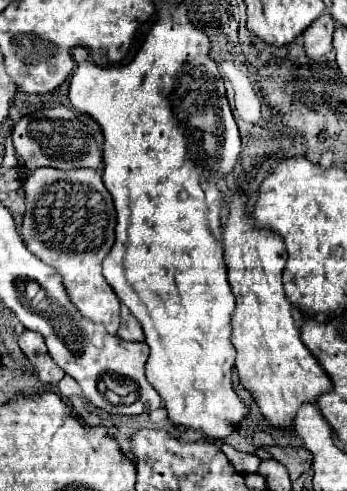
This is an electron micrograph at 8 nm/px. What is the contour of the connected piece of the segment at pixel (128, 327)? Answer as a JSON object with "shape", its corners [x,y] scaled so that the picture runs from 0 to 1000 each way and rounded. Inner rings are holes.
{"shape":[[[352,619],[352,631],[346,631],[346,672],[340,672],[340,684],[352,692],[380,692],[380,697],[409,697],[415,692],[415,676],[409,676],[403,656],[375,640],[375,631],[357,619]]]}

